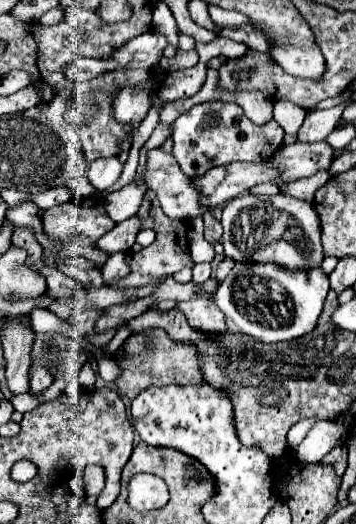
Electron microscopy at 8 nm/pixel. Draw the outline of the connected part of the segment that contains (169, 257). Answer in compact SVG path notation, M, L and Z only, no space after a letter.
M149 192L145 194L143 198L143 204L137 212L137 216L141 218L143 222L143 228L151 228L155 230L157 238L151 246L143 248L141 252L127 252L125 258L127 258L127 264L131 266L131 274L125 276L123 280L115 282L113 286L115 288L140 288L149 284L157 283L157 280L165 278L164 276L173 276L175 272L179 272L181 268L185 266L193 266L191 262L191 254L189 254L189 244L187 244L187 224L185 222L177 222L177 220L169 220L161 206L159 206L159 200L155 200L155 194Z

